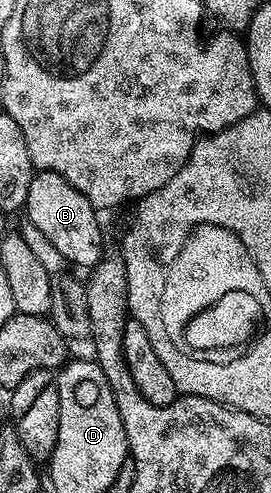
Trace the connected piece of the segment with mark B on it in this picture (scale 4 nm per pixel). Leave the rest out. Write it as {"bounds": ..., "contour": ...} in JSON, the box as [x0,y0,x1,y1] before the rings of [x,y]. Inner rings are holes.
{"bounds":[25,170,104,269],"contour":[[[36,170],[29,185],[25,208],[26,222],[34,224],[56,247],[68,264],[90,269],[104,258],[103,231],[99,228],[97,209],[80,191],[53,171]],[[27,215],[27,216],[26,216]]]}

